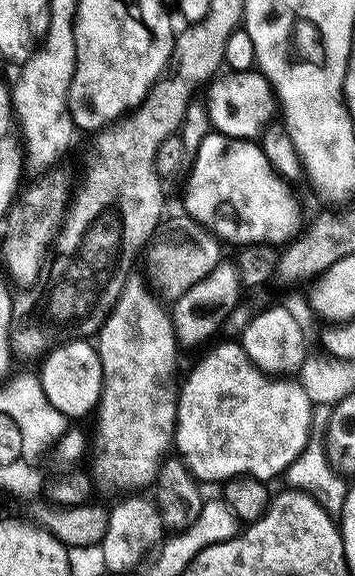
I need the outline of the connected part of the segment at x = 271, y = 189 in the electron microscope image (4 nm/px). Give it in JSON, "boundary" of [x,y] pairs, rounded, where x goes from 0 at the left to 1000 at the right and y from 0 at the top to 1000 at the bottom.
{"boundary":[[[592,229],[561,250],[538,286],[532,326],[515,339],[515,365],[625,422],[668,420],[670,429],[727,424],[814,424],[851,405],[848,351],[792,311],[763,276],[724,247],[645,240]]]}

